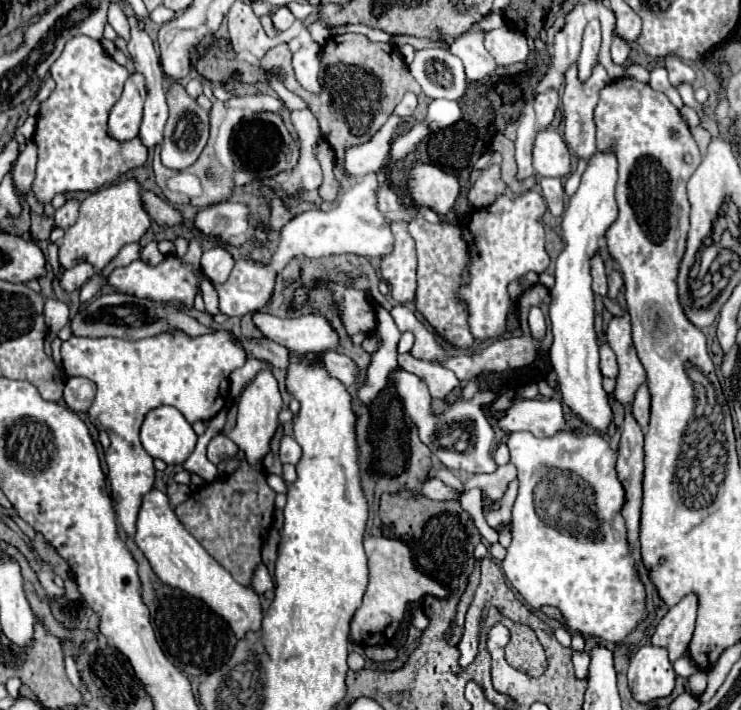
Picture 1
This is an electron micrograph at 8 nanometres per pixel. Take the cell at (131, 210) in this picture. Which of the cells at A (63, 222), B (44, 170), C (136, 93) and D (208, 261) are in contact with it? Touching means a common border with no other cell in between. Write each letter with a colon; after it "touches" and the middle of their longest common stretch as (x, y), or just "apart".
A: touches (76, 220)
B: touches (104, 186)
C: apart
D: apart

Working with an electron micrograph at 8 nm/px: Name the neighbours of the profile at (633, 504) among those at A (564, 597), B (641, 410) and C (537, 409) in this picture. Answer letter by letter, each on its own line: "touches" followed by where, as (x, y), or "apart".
A: touches (624, 502)
B: touches (636, 419)
C: apart

